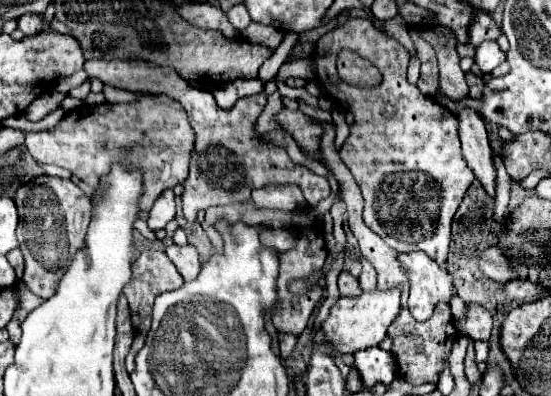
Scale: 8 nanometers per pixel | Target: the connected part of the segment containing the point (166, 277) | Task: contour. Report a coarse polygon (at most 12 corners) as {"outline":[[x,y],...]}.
{"outline":[[143,251],[123,293],[133,321],[127,371],[143,347],[157,295],[183,277],[163,251]]}

